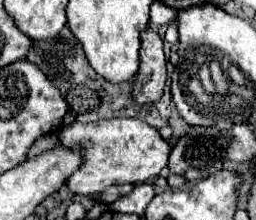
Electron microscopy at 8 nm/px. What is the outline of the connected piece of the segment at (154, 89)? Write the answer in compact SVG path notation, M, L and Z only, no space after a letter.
M146 27L142 31L140 47L140 73L134 79L132 97L136 103L156 103L162 97L166 83L166 55L160 35Z

